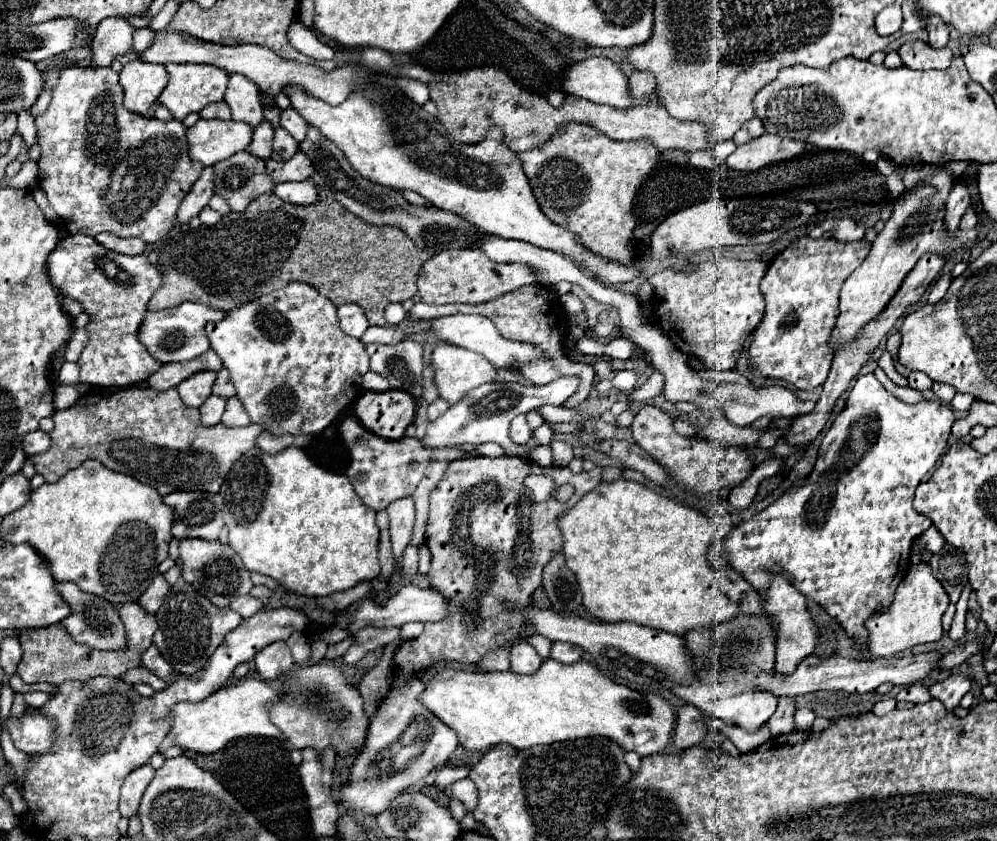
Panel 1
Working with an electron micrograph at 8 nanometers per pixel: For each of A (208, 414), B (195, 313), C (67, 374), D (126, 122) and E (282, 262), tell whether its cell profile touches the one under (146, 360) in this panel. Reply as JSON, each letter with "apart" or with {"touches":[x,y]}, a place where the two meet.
{"A":"apart","B":{"touches":[143,344]},"C":{"touches":[79,371]},"D":{"touches":[82,234]},"E":{"touches":[161,278]}}

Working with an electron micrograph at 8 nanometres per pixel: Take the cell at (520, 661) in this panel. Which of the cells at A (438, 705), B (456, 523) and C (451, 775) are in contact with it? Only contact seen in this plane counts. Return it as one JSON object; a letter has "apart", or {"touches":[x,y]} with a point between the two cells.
{"A":{"touches":[526,673]},"B":{"touches":[516,643]},"C":"apart"}

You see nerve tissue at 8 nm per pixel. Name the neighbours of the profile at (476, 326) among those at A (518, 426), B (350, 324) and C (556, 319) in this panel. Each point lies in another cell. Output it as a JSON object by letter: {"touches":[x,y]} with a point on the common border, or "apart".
{"A":"apart","B":"apart","C":{"touches":[499,333]}}

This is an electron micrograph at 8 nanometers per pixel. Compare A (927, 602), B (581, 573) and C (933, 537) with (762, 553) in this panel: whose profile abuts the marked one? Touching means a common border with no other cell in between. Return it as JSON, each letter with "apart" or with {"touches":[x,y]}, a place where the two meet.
{"A":{"touches":[883,609]},"B":{"touches":[708,561]},"C":{"touches":[926,530]}}

